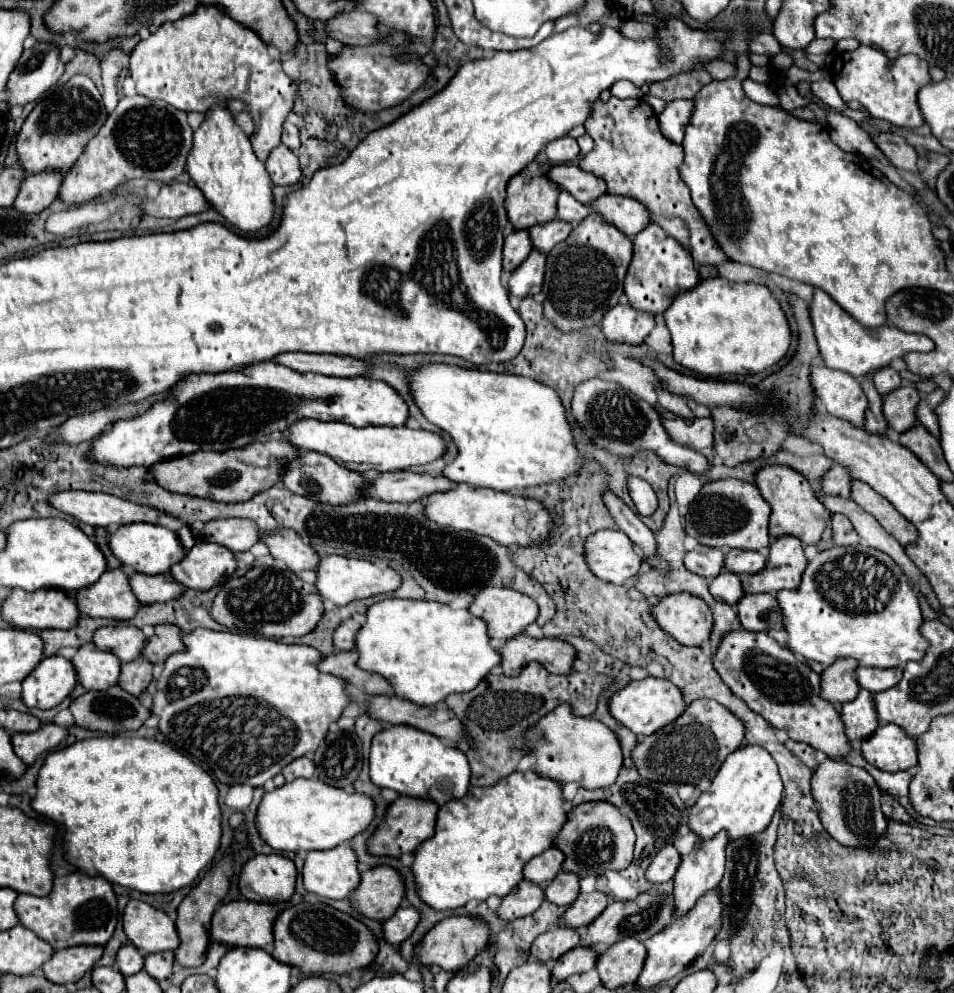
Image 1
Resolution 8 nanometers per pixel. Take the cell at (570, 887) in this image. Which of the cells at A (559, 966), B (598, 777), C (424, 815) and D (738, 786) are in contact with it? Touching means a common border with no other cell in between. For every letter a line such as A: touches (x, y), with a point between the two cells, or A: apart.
A: apart
B: apart
C: apart
D: apart

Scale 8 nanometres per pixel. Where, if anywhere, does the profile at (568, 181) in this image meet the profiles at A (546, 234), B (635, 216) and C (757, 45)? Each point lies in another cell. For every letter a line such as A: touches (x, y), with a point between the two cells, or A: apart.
A: apart
B: touches (596, 197)
C: apart

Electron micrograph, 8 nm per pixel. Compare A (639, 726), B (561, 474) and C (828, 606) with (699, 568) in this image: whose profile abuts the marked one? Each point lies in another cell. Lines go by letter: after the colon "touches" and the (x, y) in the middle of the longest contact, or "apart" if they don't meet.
A: apart
B: apart
C: apart

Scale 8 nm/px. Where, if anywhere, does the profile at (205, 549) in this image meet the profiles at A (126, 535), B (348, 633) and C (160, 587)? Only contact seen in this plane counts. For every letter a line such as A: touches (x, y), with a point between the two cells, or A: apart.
A: touches (177, 562)
B: apart
C: touches (177, 580)

